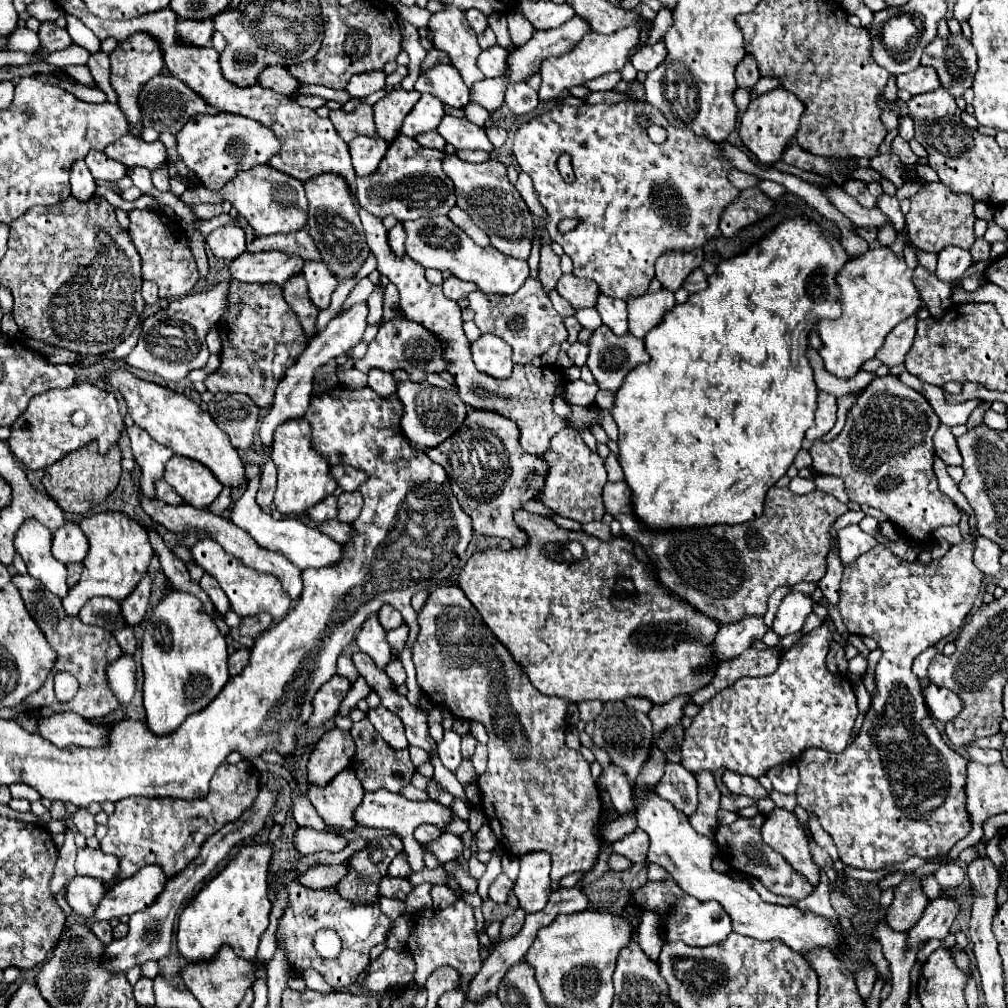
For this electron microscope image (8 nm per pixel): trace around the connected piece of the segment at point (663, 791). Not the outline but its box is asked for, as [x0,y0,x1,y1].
[656,764,698,816]

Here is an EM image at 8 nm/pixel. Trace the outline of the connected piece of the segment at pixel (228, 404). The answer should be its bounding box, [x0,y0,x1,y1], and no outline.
[208,394,258,450]

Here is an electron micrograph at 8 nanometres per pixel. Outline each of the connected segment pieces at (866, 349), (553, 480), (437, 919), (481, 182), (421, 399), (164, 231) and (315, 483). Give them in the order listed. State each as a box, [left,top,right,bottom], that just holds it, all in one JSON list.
[[816,246,922,380],[534,428,606,522],[406,900,482,992],[442,154,534,260],[398,382,466,448],[128,210,200,300],[272,418,338,514]]

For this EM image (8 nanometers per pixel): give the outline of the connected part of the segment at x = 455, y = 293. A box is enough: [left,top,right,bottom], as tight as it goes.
[442,276,476,302]

